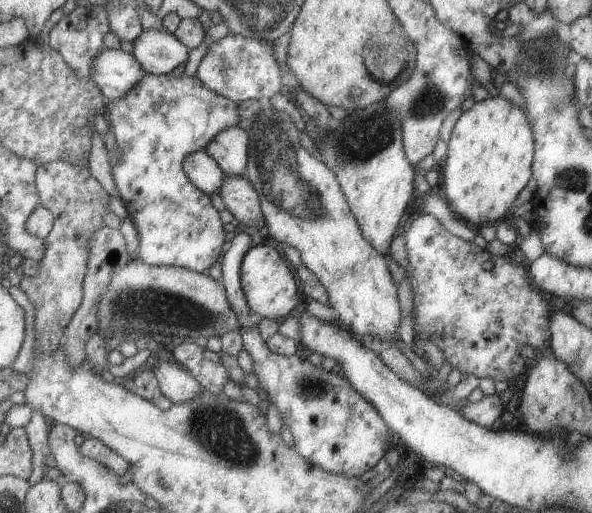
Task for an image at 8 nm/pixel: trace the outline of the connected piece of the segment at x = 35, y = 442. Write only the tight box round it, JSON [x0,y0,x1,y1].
[24,410,50,484]

